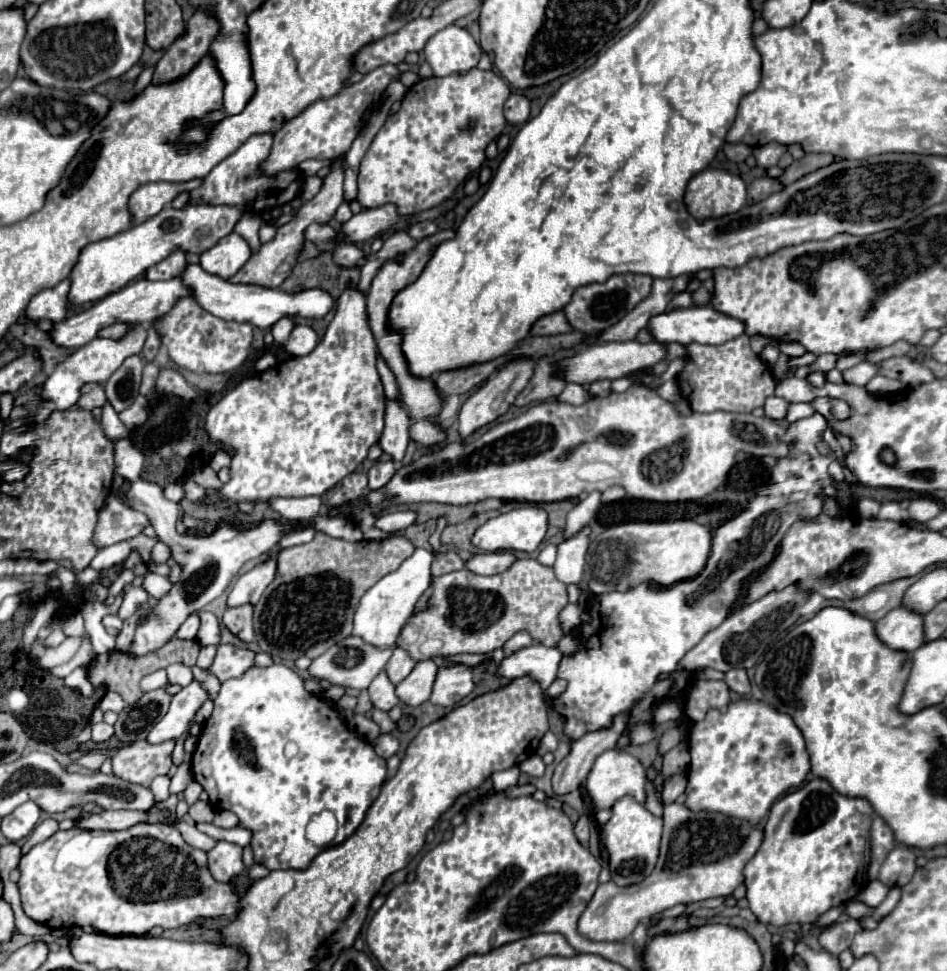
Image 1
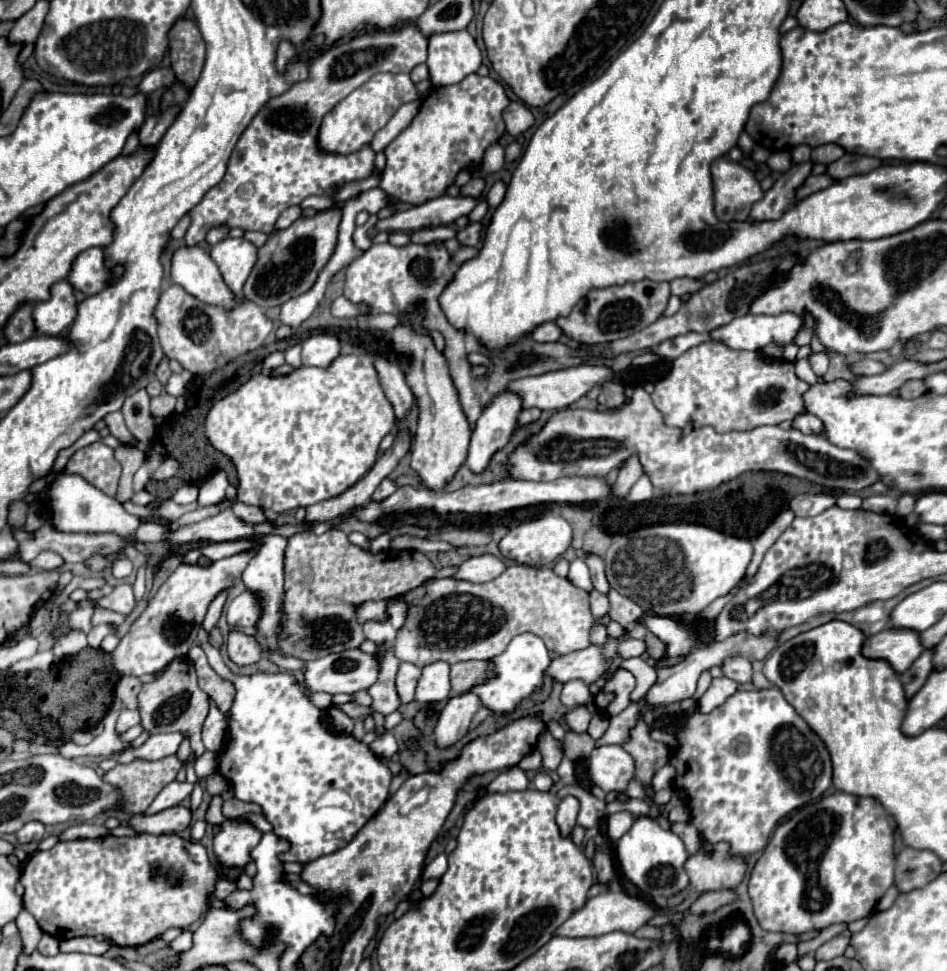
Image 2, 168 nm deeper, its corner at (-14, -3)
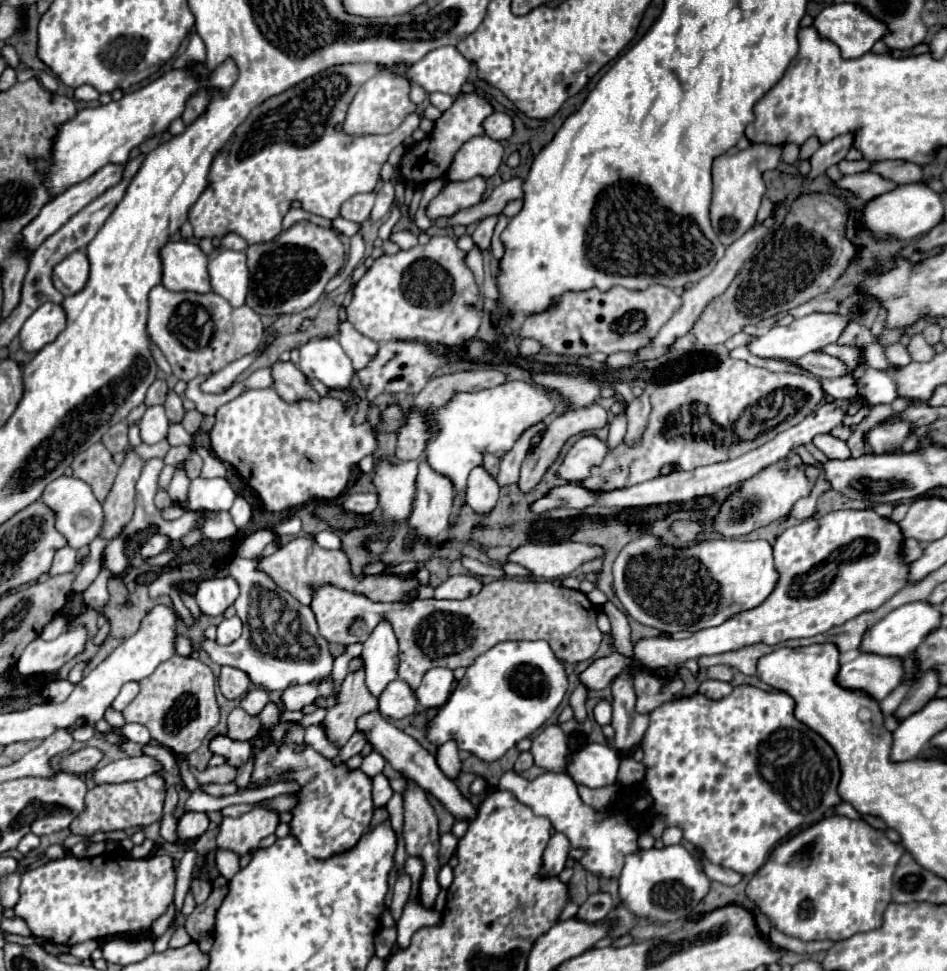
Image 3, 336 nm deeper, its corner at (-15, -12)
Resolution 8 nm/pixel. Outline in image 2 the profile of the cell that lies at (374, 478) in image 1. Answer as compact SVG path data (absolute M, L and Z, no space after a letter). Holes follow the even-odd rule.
M385 478L385 480L377 486L377 490L373 492L371 500L373 500L373 502L381 502L381 500L389 498L393 492L395 492L395 482L393 482L393 480L389 480L389 478Z

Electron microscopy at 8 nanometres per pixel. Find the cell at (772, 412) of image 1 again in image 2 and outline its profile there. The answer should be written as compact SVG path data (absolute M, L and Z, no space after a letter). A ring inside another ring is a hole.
M797 414L797 418L793 420L793 426L803 432L803 434L819 434L819 436L825 436L825 426L823 422L815 416L815 414Z

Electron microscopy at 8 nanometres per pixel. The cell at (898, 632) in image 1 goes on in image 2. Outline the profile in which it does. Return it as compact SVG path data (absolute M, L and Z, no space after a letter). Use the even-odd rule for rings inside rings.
M885 630L865 638L861 654L871 660L885 660L895 674L903 674L923 652L919 634L913 630Z

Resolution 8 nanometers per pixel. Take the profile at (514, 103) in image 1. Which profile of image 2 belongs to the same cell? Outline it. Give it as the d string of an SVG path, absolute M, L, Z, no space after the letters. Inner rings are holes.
M511 102L505 110L503 110L503 120L505 120L505 128L511 136L517 136L521 132L525 132L531 124L533 124L533 114L529 112L529 108L521 102Z

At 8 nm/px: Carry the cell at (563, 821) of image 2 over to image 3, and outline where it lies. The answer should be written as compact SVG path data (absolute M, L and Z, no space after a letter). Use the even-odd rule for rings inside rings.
M554 833L546 851L544 851L544 869L542 875L560 875L568 861L570 843L564 833Z

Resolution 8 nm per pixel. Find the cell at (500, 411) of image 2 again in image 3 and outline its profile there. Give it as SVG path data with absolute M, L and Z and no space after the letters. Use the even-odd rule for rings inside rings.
M484 465L474 467L470 471L468 483L466 483L466 503L476 513L488 513L498 501L498 493L500 493L498 481L488 473Z

